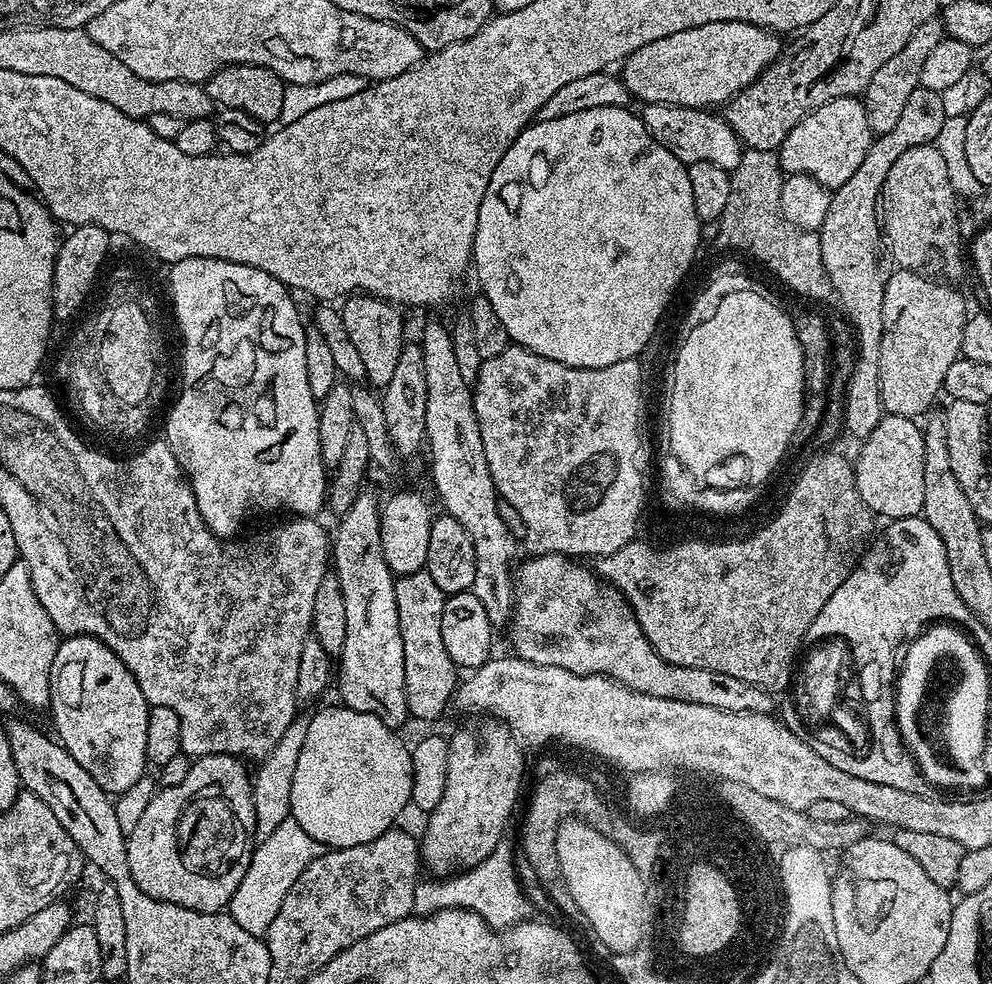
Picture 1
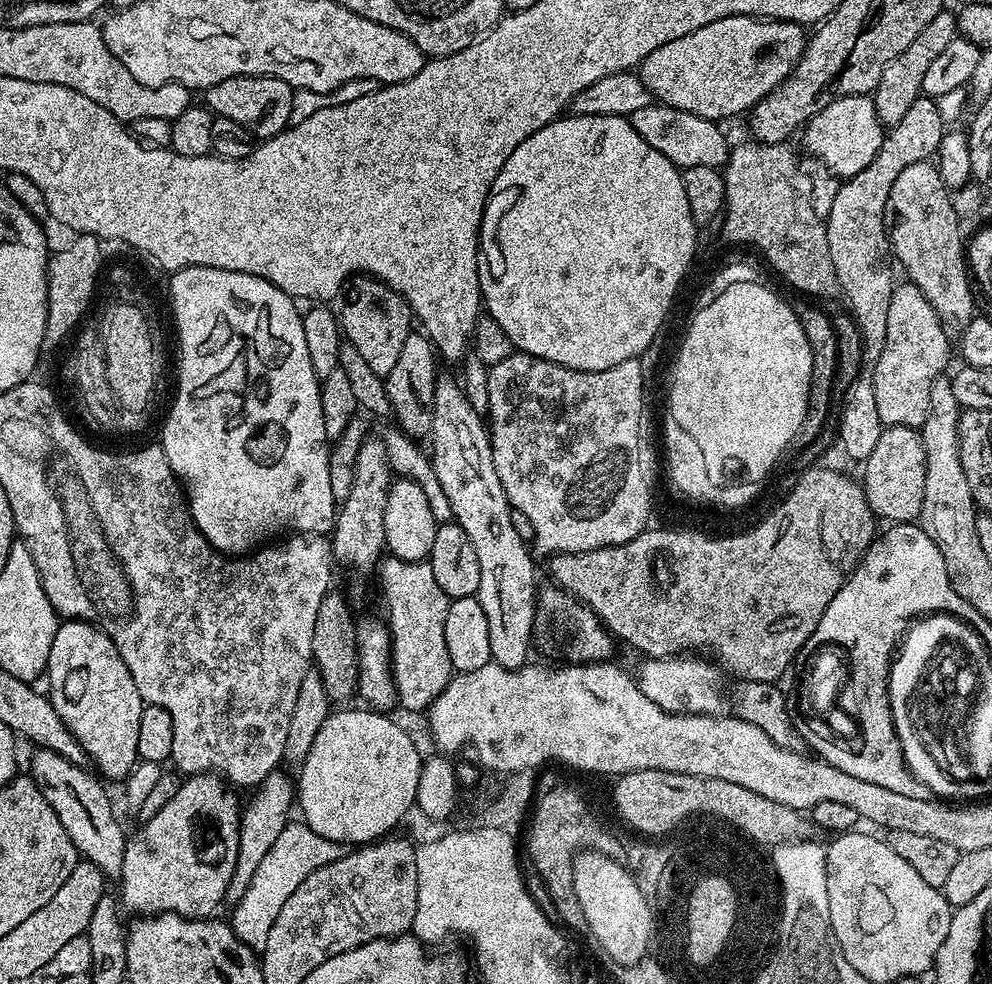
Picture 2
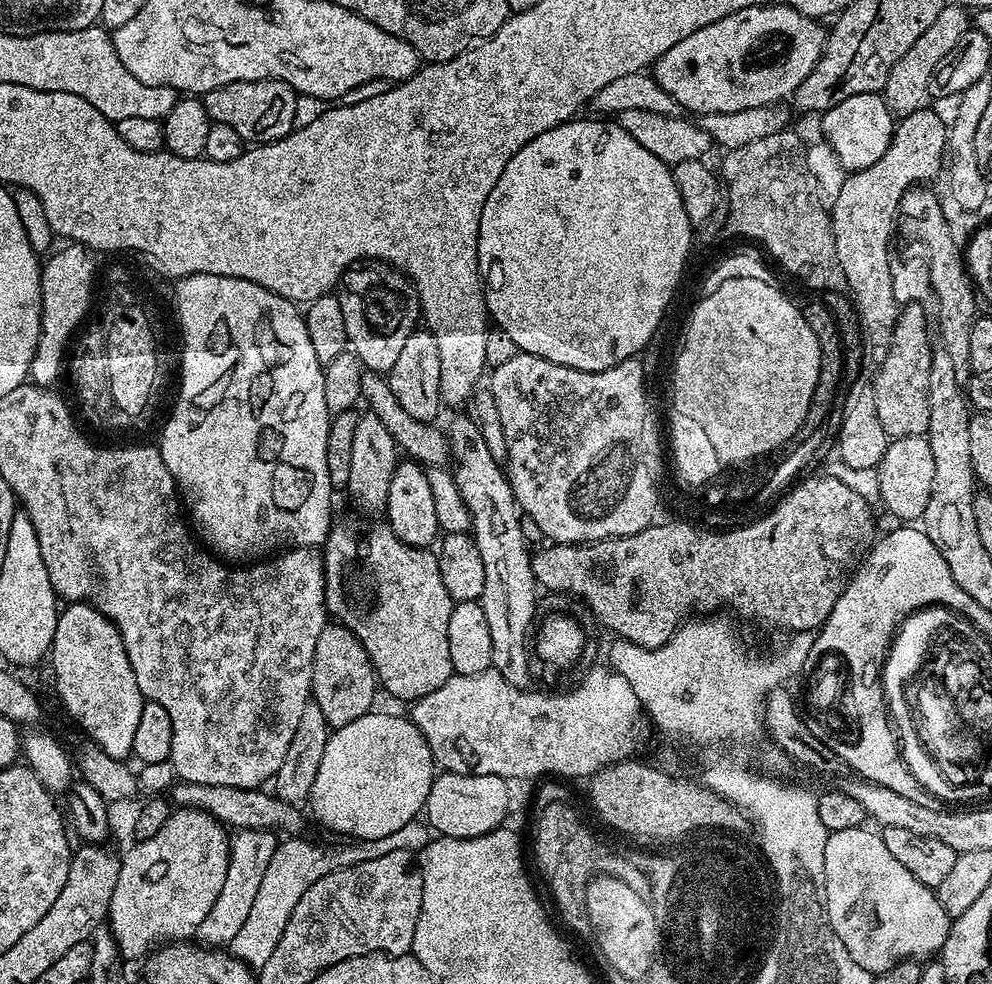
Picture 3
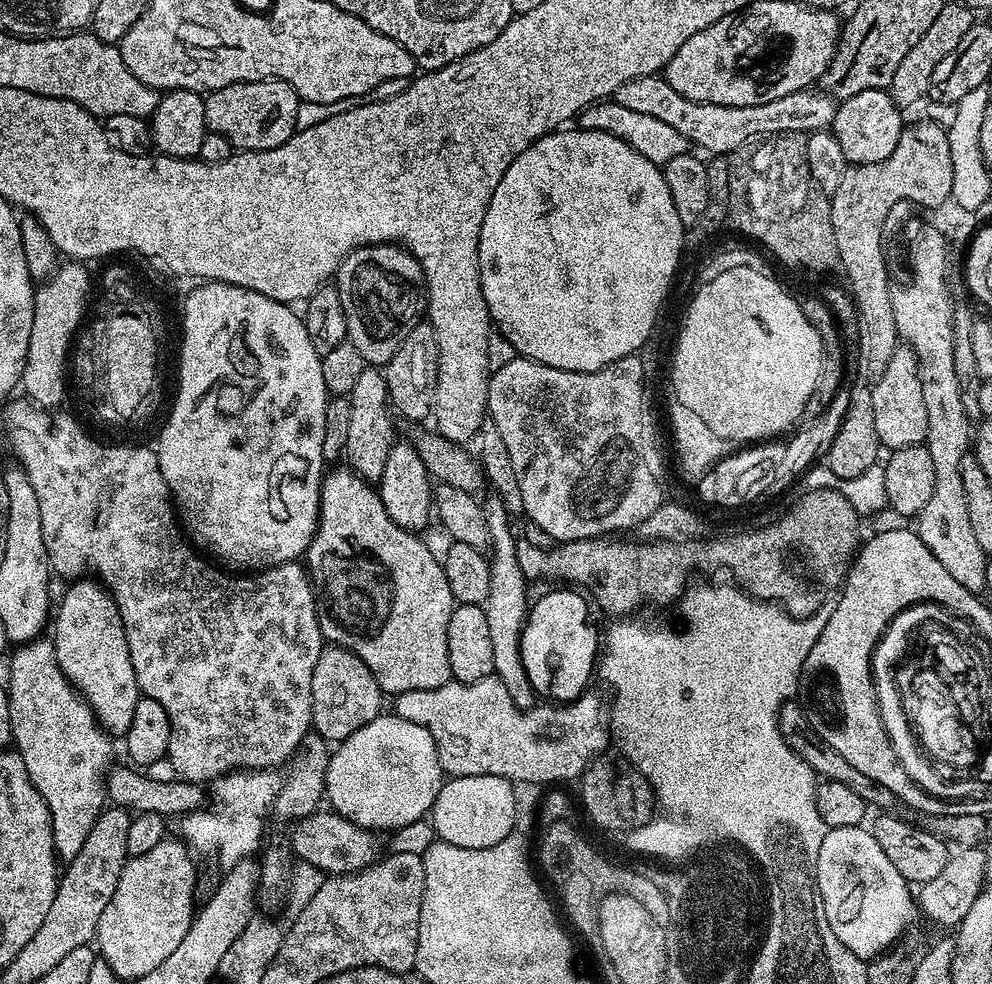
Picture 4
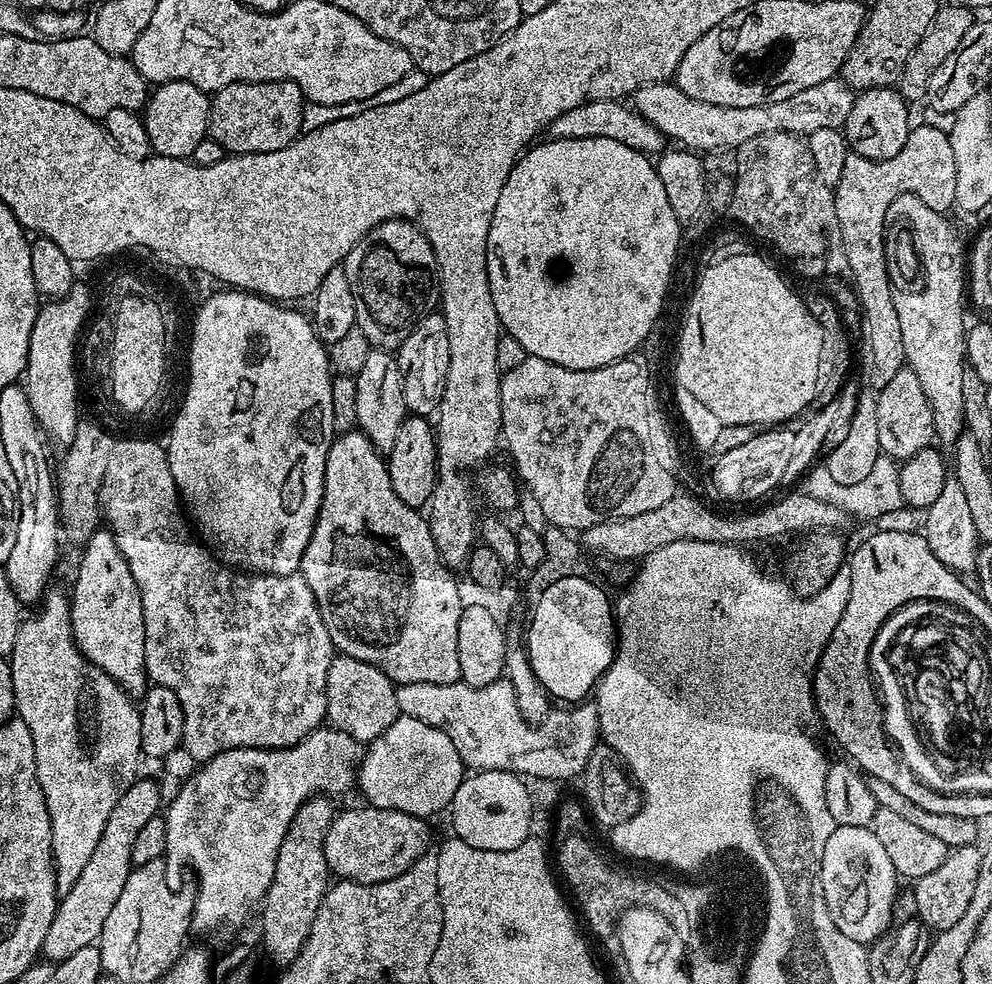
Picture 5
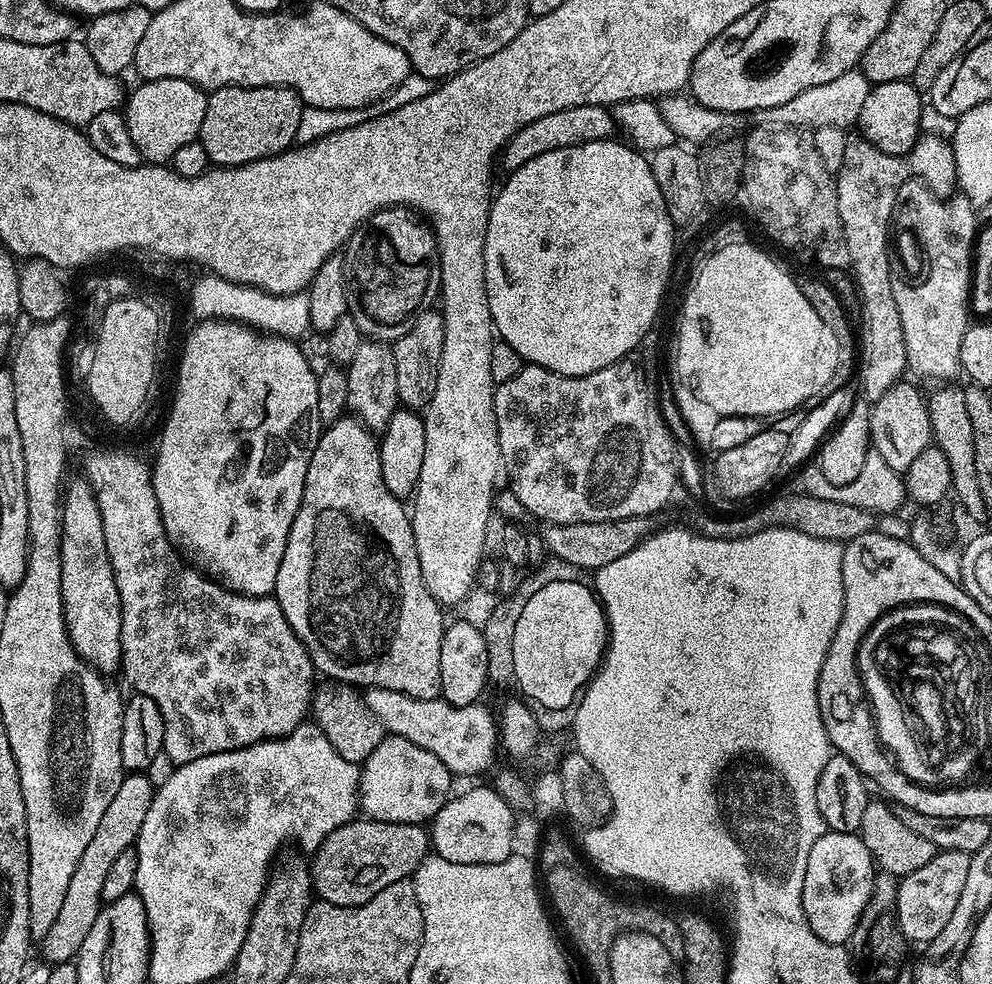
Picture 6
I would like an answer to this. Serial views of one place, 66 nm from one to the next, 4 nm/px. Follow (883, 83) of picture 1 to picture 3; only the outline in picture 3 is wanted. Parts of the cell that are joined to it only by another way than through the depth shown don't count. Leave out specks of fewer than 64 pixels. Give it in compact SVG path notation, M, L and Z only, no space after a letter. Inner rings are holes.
M945 3L938 18L930 22L930 26L918 38L918 42L914 42L914 46L910 46L910 50L906 50L906 54L902 54L898 62L894 62L882 93L893 117L909 116L929 103L930 78L934 78L934 70L938 70L938 62L942 62L942 58L950 54L951 48L958 42L958 38L962 38L962 34L970 31L969 9L959 3L956 4Z

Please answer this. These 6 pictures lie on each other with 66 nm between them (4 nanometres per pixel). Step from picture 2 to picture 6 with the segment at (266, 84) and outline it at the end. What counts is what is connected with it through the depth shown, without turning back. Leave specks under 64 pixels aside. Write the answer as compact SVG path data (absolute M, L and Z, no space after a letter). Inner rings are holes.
M217 88L208 96L206 118L202 118L198 140L205 147L209 161L221 168L258 162L262 158L287 152L297 143L298 122L304 107L299 92L293 88Z

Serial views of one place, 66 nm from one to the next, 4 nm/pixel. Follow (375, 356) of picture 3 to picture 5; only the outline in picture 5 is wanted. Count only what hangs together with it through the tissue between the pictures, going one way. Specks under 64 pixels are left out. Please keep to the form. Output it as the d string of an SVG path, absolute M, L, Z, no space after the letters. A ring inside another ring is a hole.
M406 220L382 222L345 254L342 271L350 290L355 331L373 349L399 348L425 311L428 291L434 288L432 251L424 236Z

